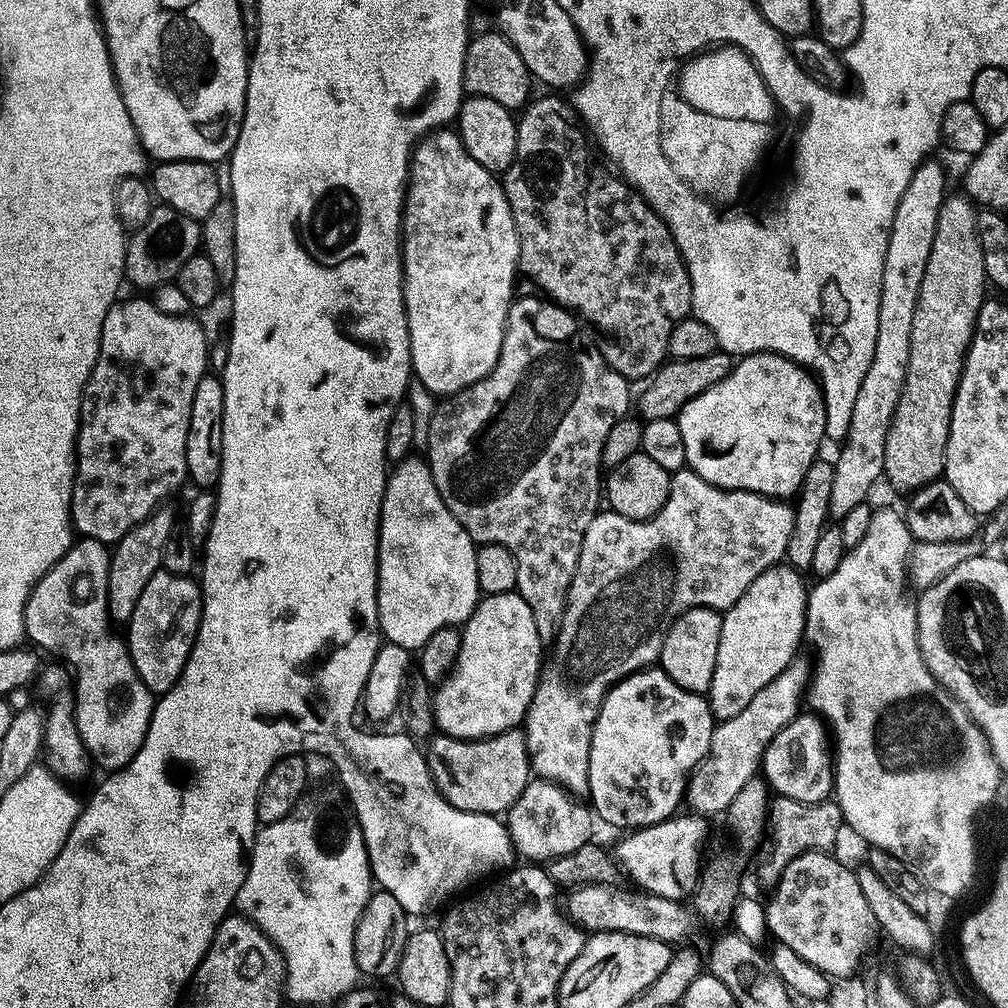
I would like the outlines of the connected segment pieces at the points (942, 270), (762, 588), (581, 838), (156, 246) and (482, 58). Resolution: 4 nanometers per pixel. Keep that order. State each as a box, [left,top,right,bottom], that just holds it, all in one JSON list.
[[883,195,986,494],[706,564,809,721],[506,778,593,862],[124,206,201,289],[464,31,534,110]]

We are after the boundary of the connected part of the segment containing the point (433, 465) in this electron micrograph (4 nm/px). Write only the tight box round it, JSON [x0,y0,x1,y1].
[426,296,630,642]

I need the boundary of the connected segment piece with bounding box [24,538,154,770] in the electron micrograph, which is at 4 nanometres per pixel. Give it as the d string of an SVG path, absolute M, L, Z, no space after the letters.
M80 538L67 554L36 583L24 607L24 634L37 649L53 652L65 665L74 669L74 703L78 734L86 746L89 757L104 770L124 768L138 754L150 726L154 707L154 693L138 678L128 645L108 629L108 565L110 552L97 540Z

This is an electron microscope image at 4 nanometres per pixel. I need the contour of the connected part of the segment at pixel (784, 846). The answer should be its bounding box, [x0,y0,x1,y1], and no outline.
[760,798,845,886]

